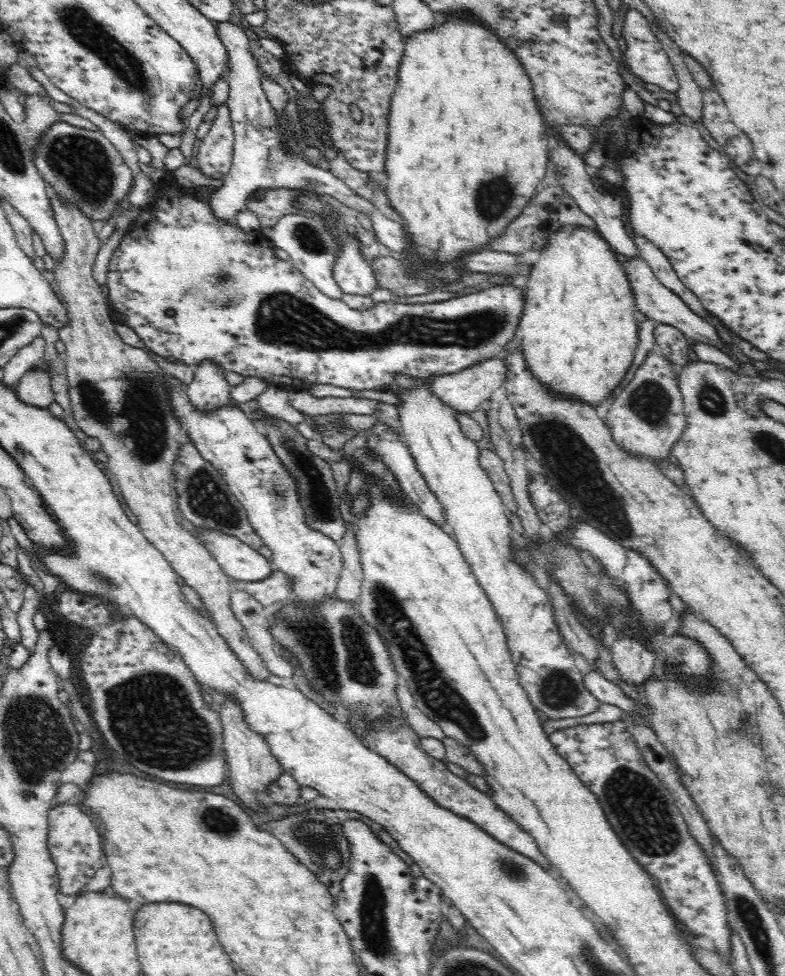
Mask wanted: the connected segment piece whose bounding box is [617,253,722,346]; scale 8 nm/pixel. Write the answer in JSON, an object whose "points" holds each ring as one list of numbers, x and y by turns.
{"points":[[618,253,619,263,622,265,626,273,628,282,633,292,633,300,635,307,642,312,644,316,654,320,655,324,670,324,674,328,678,328,687,338,692,338,704,344,718,346,722,343,722,339,718,335,718,331,712,323,709,323,702,315,694,312,676,293,666,288,653,273,648,263,640,257,628,257]]}

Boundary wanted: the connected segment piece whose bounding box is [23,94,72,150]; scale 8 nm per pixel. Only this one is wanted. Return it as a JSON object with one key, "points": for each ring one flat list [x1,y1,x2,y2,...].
{"points":[[34,94,28,95,24,100,25,143,30,150,35,148,40,133,49,124,54,124,56,120,72,120,70,113,64,114,55,110,48,102,49,99,46,94]]}

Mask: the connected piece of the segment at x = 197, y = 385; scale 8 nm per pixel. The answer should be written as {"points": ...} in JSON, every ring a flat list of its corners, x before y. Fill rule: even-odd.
{"points":[[208,360,194,369,193,381,185,385,185,394,194,408,206,410,234,405,229,394,232,385,224,379,222,368]]}

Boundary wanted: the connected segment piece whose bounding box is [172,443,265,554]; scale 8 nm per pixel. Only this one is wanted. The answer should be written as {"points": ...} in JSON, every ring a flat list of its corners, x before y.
{"points":[[193,443,180,445,178,460,172,466,175,476,176,493,178,493,179,513,190,520,197,528,212,529,236,537,258,552,264,552,265,544,248,523,249,516,243,510,238,499,230,493,228,485,214,466,207,462]]}

